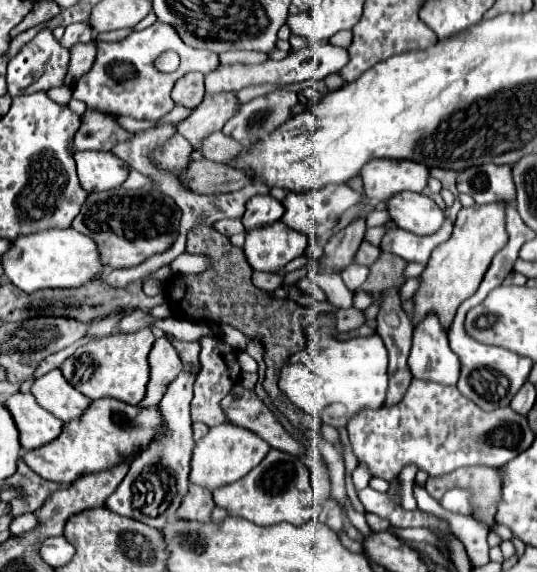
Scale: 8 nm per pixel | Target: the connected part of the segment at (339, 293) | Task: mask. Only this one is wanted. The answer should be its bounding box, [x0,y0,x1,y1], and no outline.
[309,271,353,309]

